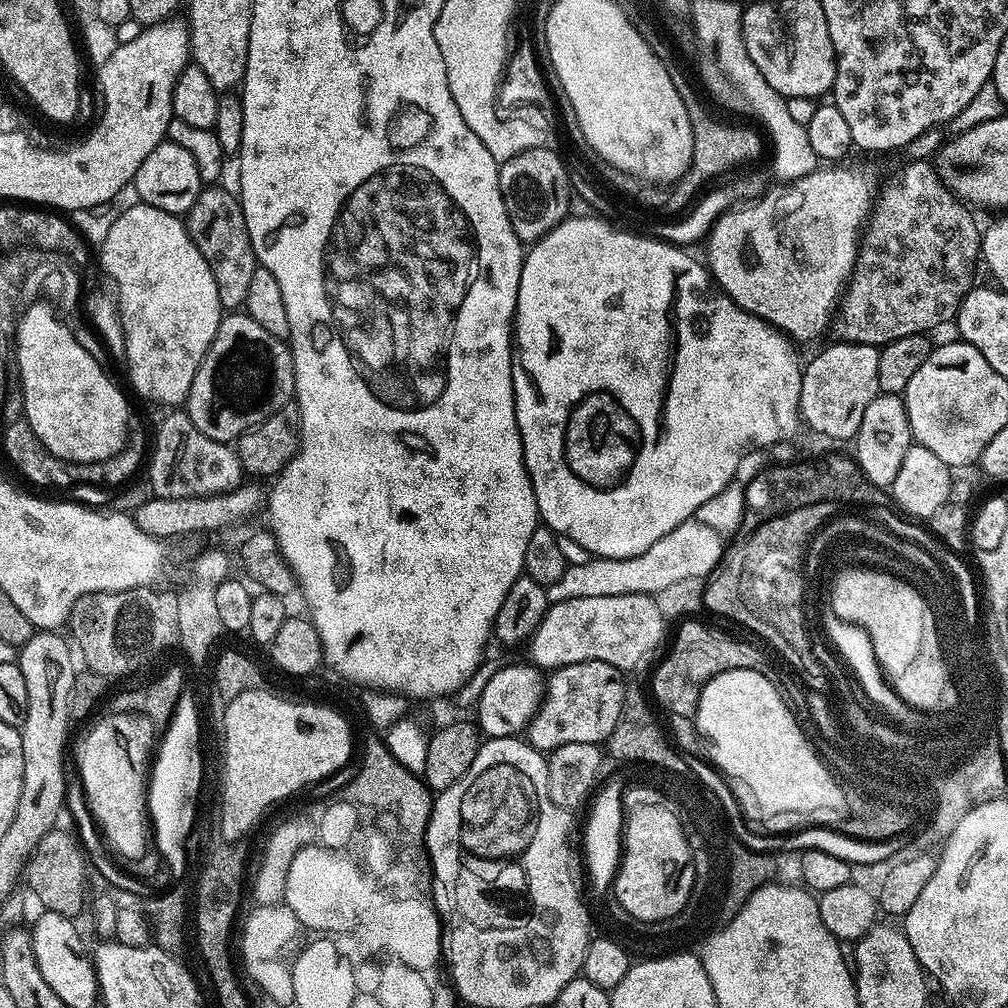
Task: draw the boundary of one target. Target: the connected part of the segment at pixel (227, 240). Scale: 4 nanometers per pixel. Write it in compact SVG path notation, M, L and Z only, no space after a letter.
M208 186L200 191L194 206L186 214L186 227L194 246L198 246L214 274L221 309L240 310L244 308L258 261L239 199L220 187L224 186Z

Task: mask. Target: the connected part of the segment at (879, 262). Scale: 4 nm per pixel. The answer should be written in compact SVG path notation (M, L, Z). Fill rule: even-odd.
M916 160L913 162L913 164L908 164L904 168L904 173L901 174L900 177L897 178L896 181L893 182L892 185L889 186L888 190L884 193L884 191L879 195L877 204L874 208L874 213L872 214L870 221L868 222L866 226L866 231L863 233L862 236L862 243L860 245L860 251L857 253L856 256L856 269L852 272L852 279L849 281L849 284L847 286L847 289L842 297L842 316L844 312L844 336L843 339L845 341L854 343L854 344L875 344L877 346L883 346L885 344L889 344L890 342L894 342L898 338L906 338L910 334L918 334L919 332L928 334L931 333L931 328L936 328L939 326L939 324L948 324L951 325L953 321L955 321L956 318L956 312L958 309L960 309L960 303L964 301L964 296L966 293L972 291L974 287L974 281L972 279L976 276L976 264L978 268L978 261L981 259L980 255L980 242L982 239L982 232L981 229L978 227L976 229L976 220L974 217L971 216L968 212L969 209L965 207L961 201L957 200L955 196L952 195L952 192L949 190L947 186L944 185L944 183L941 182L941 180L938 178L938 174L936 173L935 167L931 163L928 164L924 160Z

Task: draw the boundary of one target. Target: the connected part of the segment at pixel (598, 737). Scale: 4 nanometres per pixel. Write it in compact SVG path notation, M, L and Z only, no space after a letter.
M587 660L555 669L542 688L542 703L531 716L526 739L533 748L549 754L567 743L603 745L620 720L626 687L614 666Z

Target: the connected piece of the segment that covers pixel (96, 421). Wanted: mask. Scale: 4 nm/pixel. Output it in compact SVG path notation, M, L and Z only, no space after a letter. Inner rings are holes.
M32 308L20 323L20 341L14 345L14 368L20 373L24 391L24 419L50 454L73 464L105 460L121 452L130 439L128 400L123 390L104 373L103 366L95 360L97 357L64 334L52 315L48 308Z

